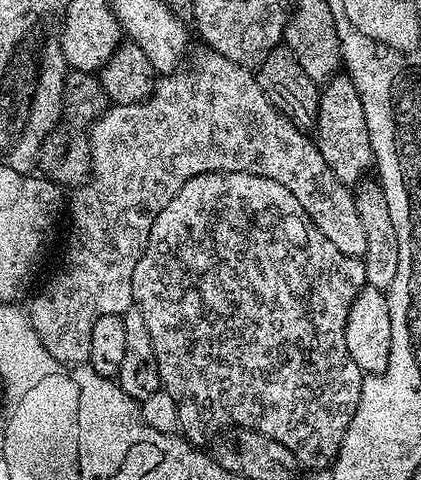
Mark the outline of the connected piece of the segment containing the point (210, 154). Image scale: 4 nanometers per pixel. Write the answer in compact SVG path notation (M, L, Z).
M204 48L203 51L204 53L199 53L192 59L188 69L183 67L174 73L159 77L163 85L191 85L191 89L152 89L150 97L135 101L132 105L112 104L90 122L90 125L92 124L92 137L89 137L91 171L87 180L78 186L77 191L72 192L75 193L72 197L71 194L69 197L71 226L67 229L67 246L63 249L63 266L40 287L39 294L32 299L31 305L29 304L31 326L33 331L37 331L45 351L49 351L52 359L68 367L82 366L89 359L89 339L93 331L93 323L97 323L97 319L101 319L101 315L122 315L132 308L133 267L137 267L137 263L145 251L149 231L153 227L157 215L163 210L165 203L169 203L169 199L173 199L173 195L177 195L177 191L181 191L181 187L185 187L185 183L189 183L189 179L202 173L252 173L253 175L261 175L265 179L273 179L277 183L281 183L281 187L289 187L289 191L293 191L293 195L301 203L301 207L307 212L309 219L319 228L321 235L325 235L325 239L329 239L329 243L333 243L333 247L337 247L337 251L350 257L362 258L363 256L365 231L361 227L361 215L357 215L355 194L348 186L342 185L337 179L337 175L333 175L333 171L329 171L329 163L325 163L325 159L321 159L318 145L295 124L292 118L288 117L286 113L279 112L278 107L265 95L265 91L261 91L256 74L250 68L238 65L232 59L215 53L211 48Z

